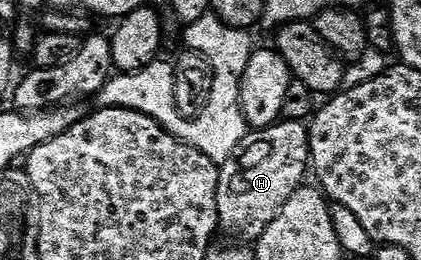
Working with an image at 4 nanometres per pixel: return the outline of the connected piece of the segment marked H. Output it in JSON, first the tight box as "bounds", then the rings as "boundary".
{"bounds":[217,121,311,243],"boundary":[[[284,121],[248,132],[245,139],[229,155],[224,165],[219,166],[217,179],[217,215],[219,216],[219,229],[227,232],[231,237],[244,237],[244,242],[254,243],[260,235],[267,230],[269,223],[277,219],[281,207],[289,203],[289,199],[304,184],[303,176],[308,176],[309,162],[311,160],[311,138],[309,129],[302,121]]]}

